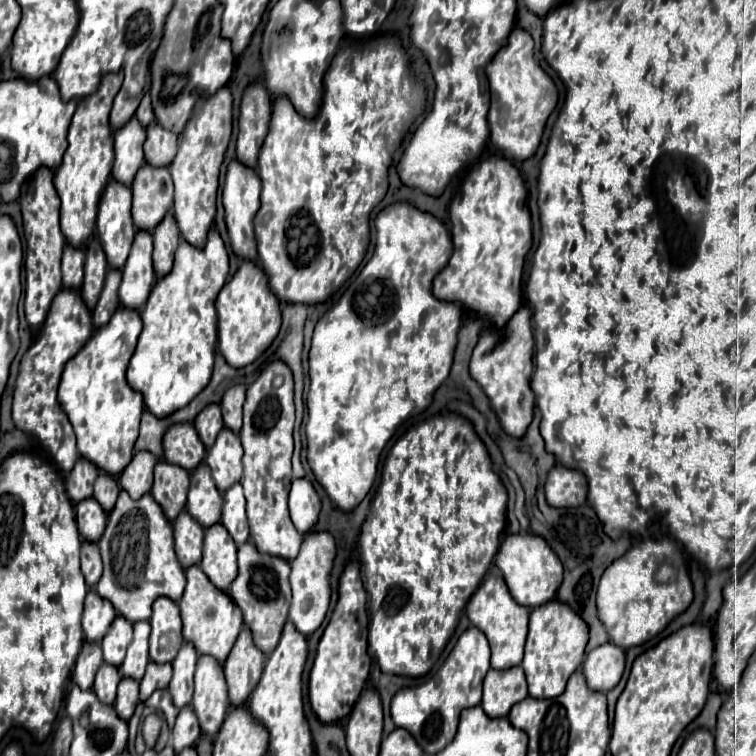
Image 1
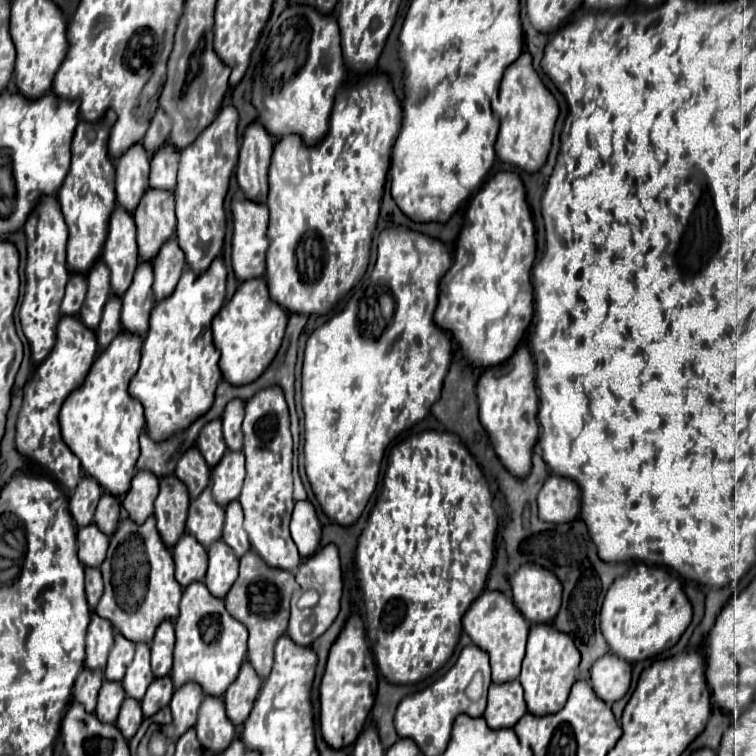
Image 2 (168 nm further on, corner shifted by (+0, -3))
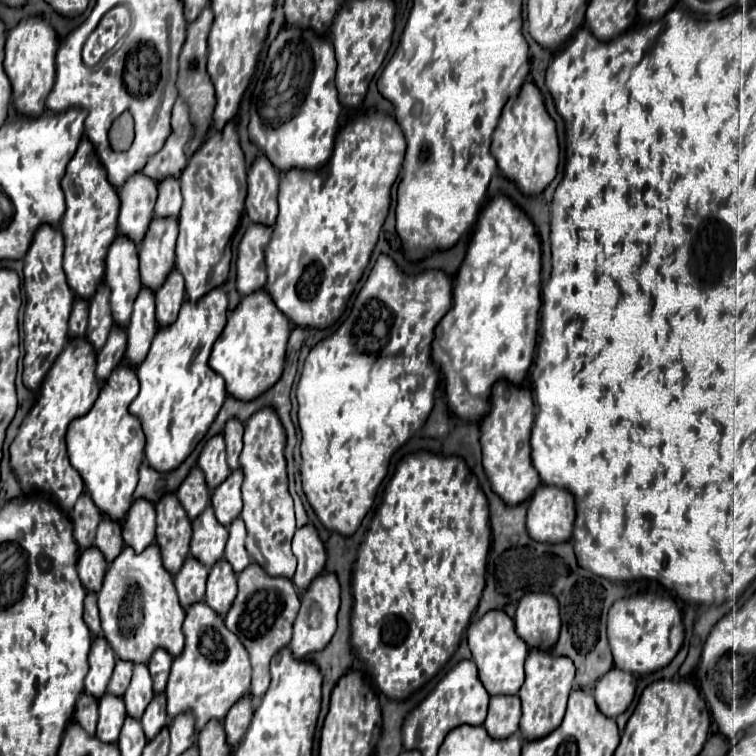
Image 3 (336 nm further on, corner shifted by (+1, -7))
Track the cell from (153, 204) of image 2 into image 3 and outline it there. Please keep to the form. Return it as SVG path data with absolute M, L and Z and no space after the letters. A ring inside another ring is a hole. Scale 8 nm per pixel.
M154 217L150 229L140 243L140 275L142 285L150 291L158 291L170 271L174 269L174 245L178 237L178 221L168 217Z

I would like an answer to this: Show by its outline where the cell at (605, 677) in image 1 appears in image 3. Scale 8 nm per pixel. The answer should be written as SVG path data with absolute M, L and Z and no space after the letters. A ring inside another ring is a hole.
M612 669L598 681L594 687L594 697L598 709L610 717L616 719L620 713L624 713L636 693L636 677L632 673L622 673L620 669Z

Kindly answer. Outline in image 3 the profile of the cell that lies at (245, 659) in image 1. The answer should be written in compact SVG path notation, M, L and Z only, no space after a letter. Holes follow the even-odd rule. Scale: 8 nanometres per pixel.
M244 697L242 701L238 701L230 709L230 713L224 719L226 741L228 741L228 745L232 749L242 741L242 737L244 737L248 725L250 725L250 721L252 721L252 699L250 697Z

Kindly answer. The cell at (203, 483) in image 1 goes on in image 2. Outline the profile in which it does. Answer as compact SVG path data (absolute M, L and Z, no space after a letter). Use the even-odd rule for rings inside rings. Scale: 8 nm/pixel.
M205 487L203 493L189 503L187 531L207 549L211 543L221 539L223 519L223 507L213 499L211 487Z

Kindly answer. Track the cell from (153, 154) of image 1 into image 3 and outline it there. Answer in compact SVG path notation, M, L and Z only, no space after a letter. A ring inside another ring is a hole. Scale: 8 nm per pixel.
M164 179L158 183L158 201L156 201L156 217L178 217L182 207L182 193L178 179Z

